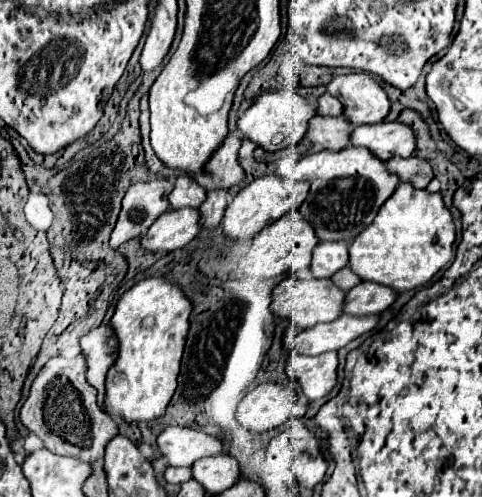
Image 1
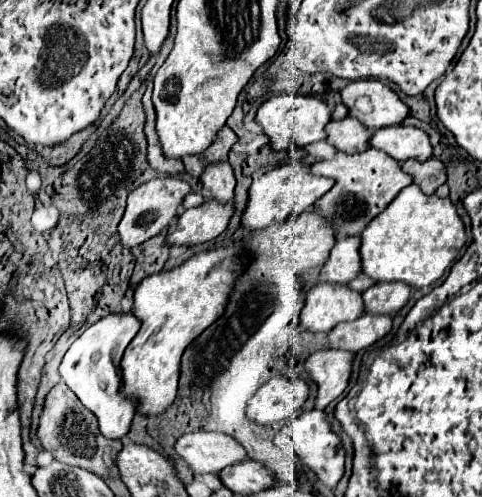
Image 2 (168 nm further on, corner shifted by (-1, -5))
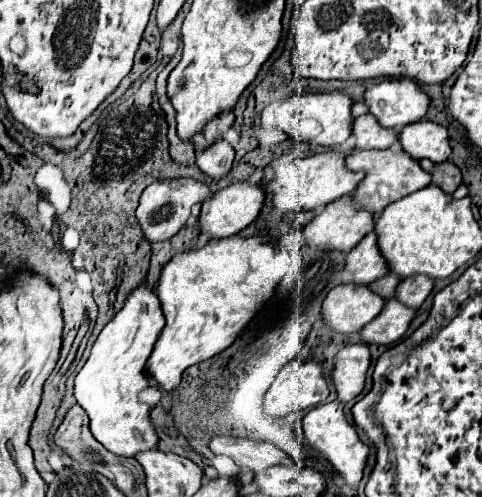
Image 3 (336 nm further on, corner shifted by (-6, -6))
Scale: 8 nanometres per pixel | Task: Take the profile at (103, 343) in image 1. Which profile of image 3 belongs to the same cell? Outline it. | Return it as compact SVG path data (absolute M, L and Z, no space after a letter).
M140 285L100 331L88 359L74 377L74 397L90 417L90 431L116 455L136 455L158 443L156 431L150 423L150 407L138 399L138 393L150 385L144 365L162 327L164 315L156 293Z

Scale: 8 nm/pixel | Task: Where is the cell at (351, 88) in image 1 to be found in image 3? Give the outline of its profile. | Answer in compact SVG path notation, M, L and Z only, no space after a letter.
M382 81L364 91L364 103L382 127L402 129L426 115L430 97L414 81Z

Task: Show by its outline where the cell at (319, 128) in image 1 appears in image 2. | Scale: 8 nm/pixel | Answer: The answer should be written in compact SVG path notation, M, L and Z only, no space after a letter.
M347 116L343 120L331 120L327 124L327 142L341 152L359 154L369 148L369 140L369 130L357 118Z

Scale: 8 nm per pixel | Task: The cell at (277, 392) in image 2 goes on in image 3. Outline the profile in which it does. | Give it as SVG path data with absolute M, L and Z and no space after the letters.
M294 359L292 363L288 363L274 379L274 383L270 385L270 389L264 395L264 413L272 415L272 417L284 417L290 413L298 413L298 411L306 411L316 407L318 403L326 401L328 397L328 383L322 377L322 365L314 363L314 361L298 361Z

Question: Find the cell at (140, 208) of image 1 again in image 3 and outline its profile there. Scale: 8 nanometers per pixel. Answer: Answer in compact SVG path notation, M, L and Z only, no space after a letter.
M190 177L172 179L172 181L156 181L148 185L144 193L140 195L140 203L136 209L136 219L140 223L140 229L144 231L144 239L148 239L148 243L156 243L176 235L184 227L186 219L190 217L190 207L194 203L202 203L208 193L210 193L208 185Z

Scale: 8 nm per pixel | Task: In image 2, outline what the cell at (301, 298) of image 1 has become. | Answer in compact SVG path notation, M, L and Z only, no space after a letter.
M321 282L305 296L301 324L309 332L331 332L341 322L351 322L363 314L363 296L347 284Z

